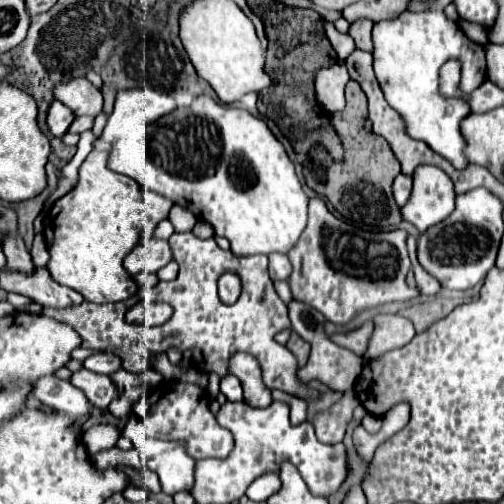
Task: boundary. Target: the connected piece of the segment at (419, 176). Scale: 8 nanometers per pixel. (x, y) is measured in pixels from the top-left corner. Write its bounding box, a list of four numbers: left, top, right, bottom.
[402,165,454,233]

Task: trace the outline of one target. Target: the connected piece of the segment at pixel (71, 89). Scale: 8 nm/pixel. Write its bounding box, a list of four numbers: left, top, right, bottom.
[54,79,102,117]

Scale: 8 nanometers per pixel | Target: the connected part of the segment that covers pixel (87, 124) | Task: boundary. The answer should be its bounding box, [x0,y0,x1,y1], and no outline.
[70,117,94,133]

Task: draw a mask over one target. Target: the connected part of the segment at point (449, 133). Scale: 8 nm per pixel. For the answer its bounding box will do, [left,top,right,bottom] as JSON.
[372,11,486,157]

